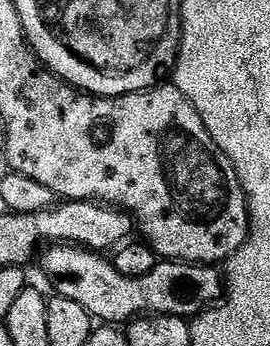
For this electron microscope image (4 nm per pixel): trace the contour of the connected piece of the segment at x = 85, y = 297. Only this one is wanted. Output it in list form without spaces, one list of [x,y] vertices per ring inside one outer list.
[[[50,244],[41,251],[40,262],[41,258],[42,270],[58,289],[55,291],[61,297],[76,300],[102,324],[129,324],[143,316],[193,320],[203,310],[211,309],[224,294],[224,274],[214,264],[162,260],[148,276],[133,278],[120,276],[109,257],[79,246]]]

